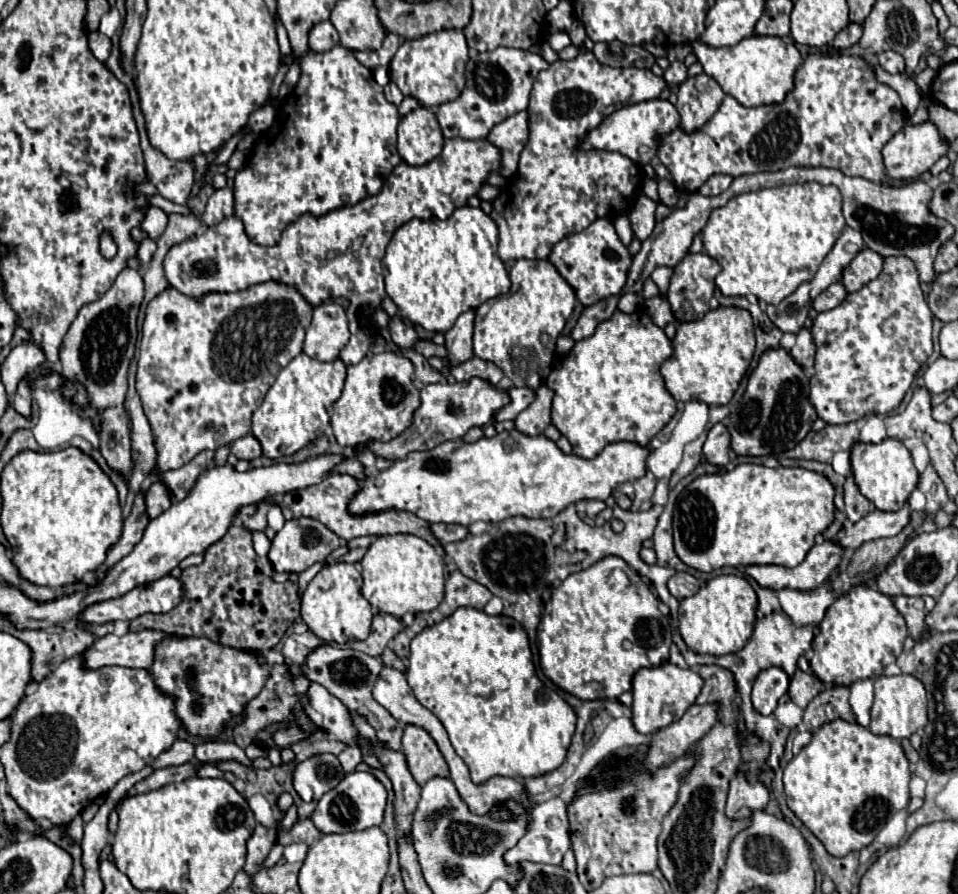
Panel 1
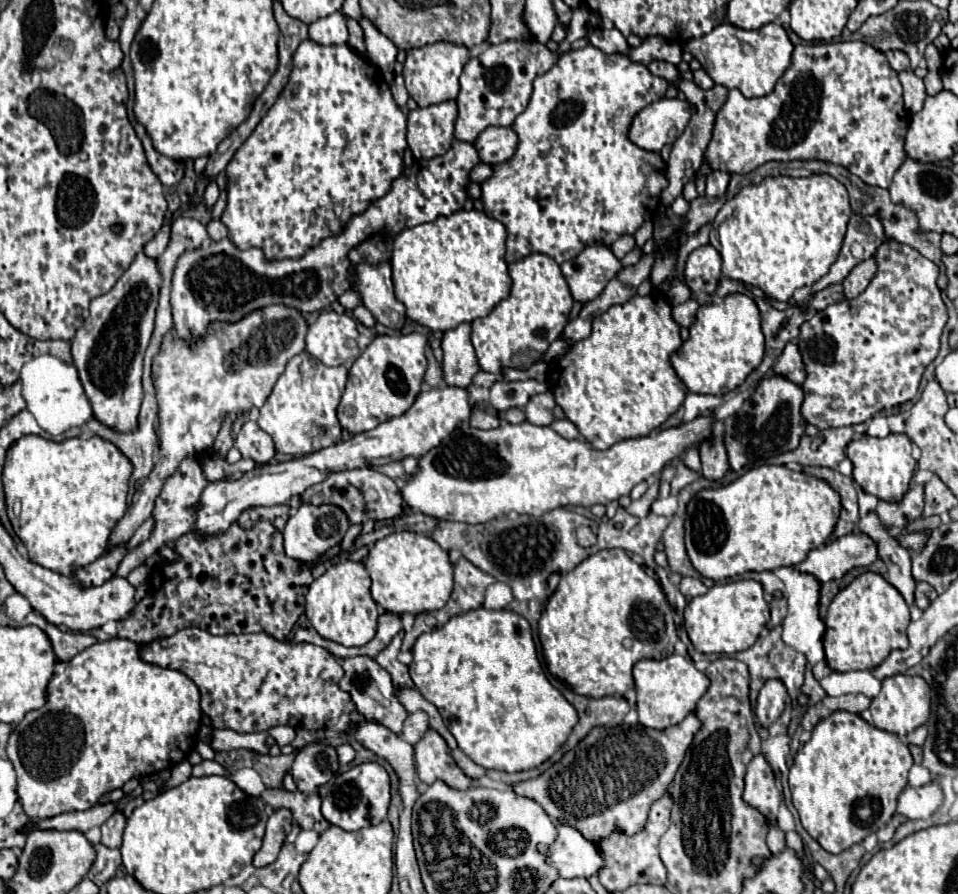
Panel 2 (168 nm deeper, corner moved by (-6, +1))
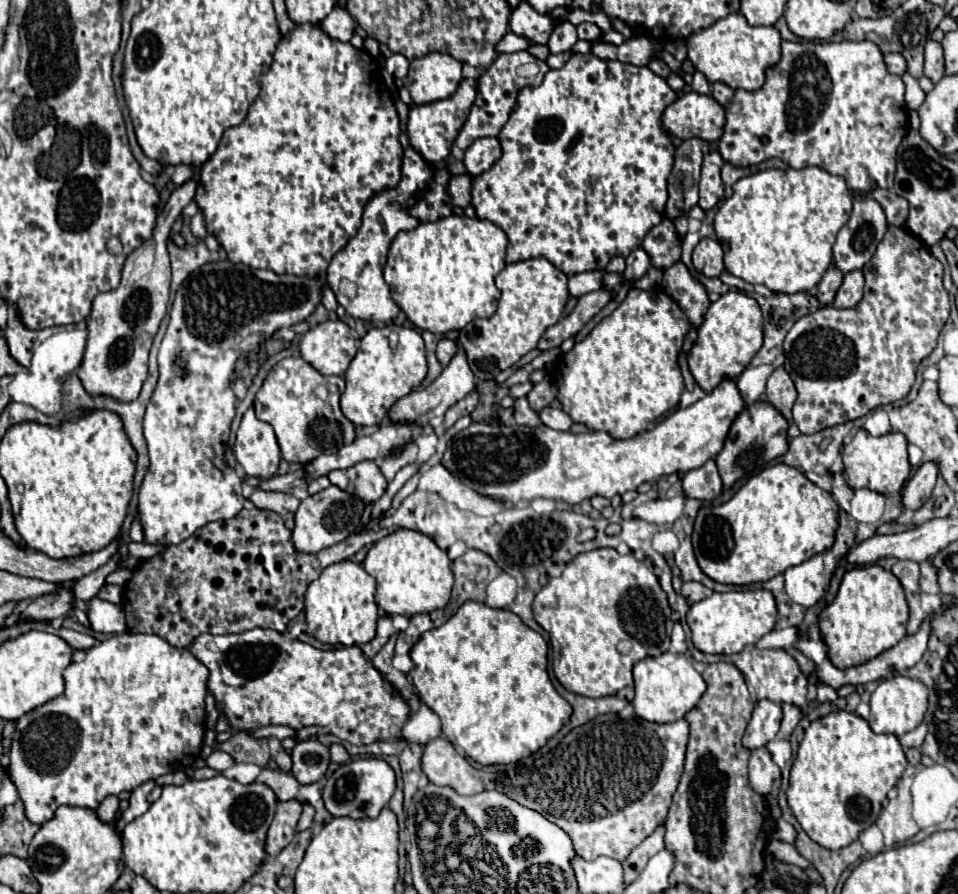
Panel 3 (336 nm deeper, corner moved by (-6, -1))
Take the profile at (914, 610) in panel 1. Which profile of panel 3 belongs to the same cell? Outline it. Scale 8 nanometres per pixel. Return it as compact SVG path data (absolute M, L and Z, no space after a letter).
M931 557L921 563L921 577L919 577L921 591L931 593L931 595L939 595L941 593L939 591L939 583L937 583L937 573L939 573L939 569L931 563Z

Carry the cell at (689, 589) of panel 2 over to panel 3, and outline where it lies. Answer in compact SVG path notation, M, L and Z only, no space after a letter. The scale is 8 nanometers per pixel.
M687 581L687 583L683 583L683 589L681 589L681 595L683 595L687 601L691 601L691 603L701 601L701 599L709 597L711 593L713 593L711 589L707 589L705 585L701 585L701 583L697 583L697 581Z

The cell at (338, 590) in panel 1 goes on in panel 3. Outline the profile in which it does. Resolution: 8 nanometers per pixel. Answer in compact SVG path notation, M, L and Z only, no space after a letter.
M339 561L323 569L323 573L309 585L305 593L307 627L313 637L327 645L363 645L375 637L377 603L375 579L363 569L361 563Z

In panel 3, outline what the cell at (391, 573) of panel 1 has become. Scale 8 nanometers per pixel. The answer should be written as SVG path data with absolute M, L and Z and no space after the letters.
M397 529L391 535L375 541L363 561L363 567L377 581L375 599L377 605L387 611L387 615L413 617L417 613L443 609L449 603L453 587L451 561L431 537L419 531Z

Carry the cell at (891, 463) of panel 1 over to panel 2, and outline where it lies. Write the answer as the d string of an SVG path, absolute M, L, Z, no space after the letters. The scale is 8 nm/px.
M891 433L885 439L863 435L853 439L847 445L847 457L853 463L853 479L855 483L869 495L875 495L881 501L901 501L903 493L907 493L911 479L915 475L917 461L911 457L911 441L907 435Z

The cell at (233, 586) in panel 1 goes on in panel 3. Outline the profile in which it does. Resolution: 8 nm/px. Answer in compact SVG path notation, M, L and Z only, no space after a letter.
M243 509L235 519L203 525L183 543L167 545L133 569L121 601L127 631L153 633L175 647L191 647L201 633L227 635L255 627L283 633L287 623L303 611L305 591L325 567L349 559L385 533L385 529L353 533L327 551L303 555L295 551L291 531L279 513Z

